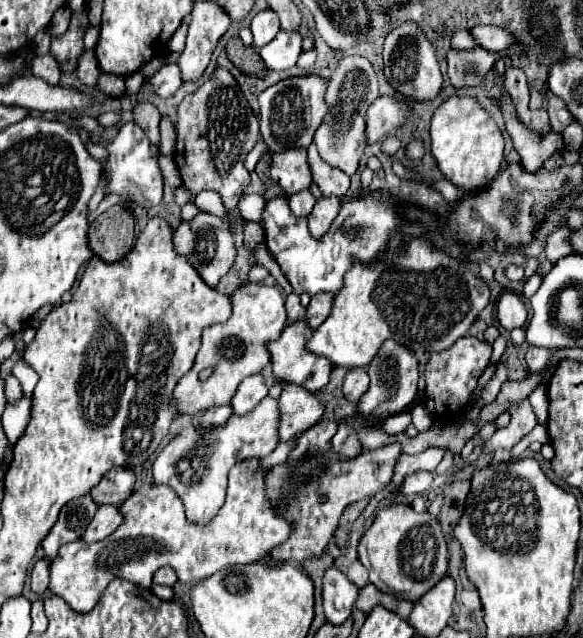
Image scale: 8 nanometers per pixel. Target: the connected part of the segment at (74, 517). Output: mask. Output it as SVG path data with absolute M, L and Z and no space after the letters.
M89 494L71 500L61 510L55 526L51 528L51 532L43 540L45 554L49 558L55 558L57 552L59 552L59 546L63 546L65 542L79 540L83 536L83 532L87 530L87 526L91 524L95 510L97 510L97 506L95 506L95 502L91 500Z

